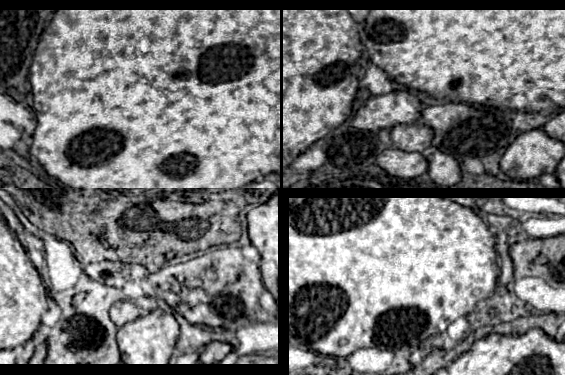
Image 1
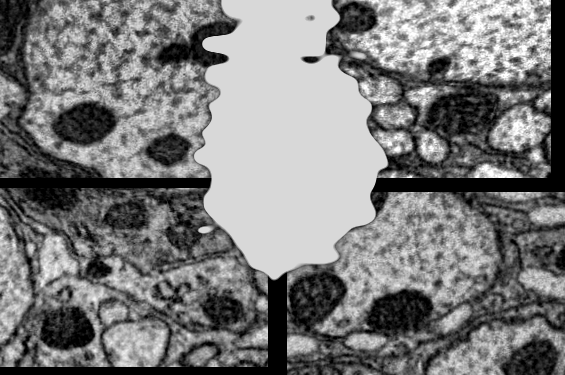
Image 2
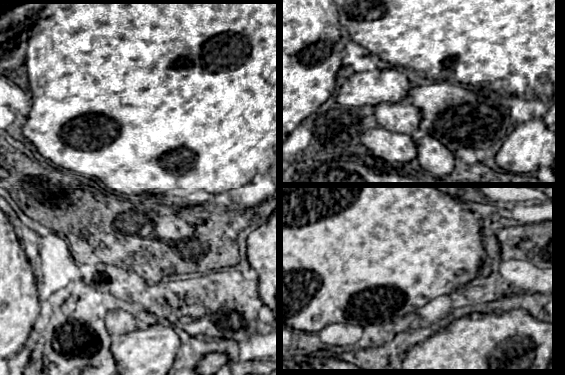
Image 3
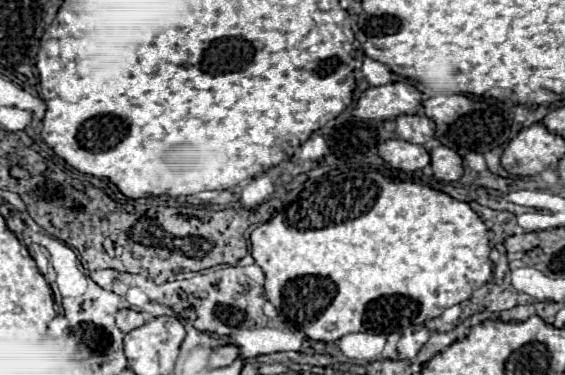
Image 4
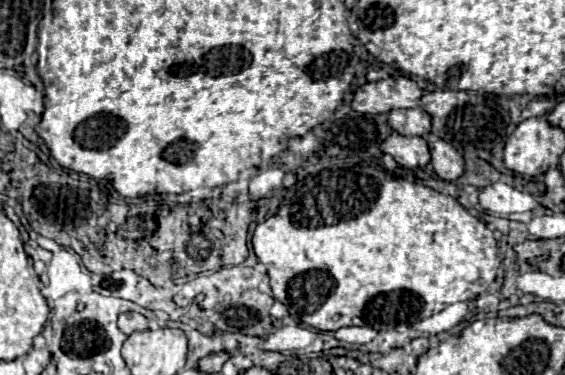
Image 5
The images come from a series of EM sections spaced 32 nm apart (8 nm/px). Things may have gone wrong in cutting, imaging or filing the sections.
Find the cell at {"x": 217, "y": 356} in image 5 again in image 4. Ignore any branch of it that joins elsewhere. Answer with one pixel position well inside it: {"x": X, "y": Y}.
{"x": 223, "y": 357}

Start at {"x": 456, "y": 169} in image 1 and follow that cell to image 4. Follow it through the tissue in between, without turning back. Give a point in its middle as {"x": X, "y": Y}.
{"x": 446, "y": 164}

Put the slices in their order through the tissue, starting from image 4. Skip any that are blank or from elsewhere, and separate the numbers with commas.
4, 1, 3, 2, 5

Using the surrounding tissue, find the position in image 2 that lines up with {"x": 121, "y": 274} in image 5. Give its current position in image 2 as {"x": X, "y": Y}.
{"x": 108, "y": 260}

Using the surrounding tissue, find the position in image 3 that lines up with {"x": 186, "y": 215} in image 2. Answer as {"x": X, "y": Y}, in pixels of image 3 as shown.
{"x": 194, "y": 226}

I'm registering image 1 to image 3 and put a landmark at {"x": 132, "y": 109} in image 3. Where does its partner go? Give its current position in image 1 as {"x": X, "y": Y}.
{"x": 134, "y": 120}

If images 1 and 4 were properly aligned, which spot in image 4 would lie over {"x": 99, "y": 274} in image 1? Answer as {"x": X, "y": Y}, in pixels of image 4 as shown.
{"x": 105, "y": 282}

